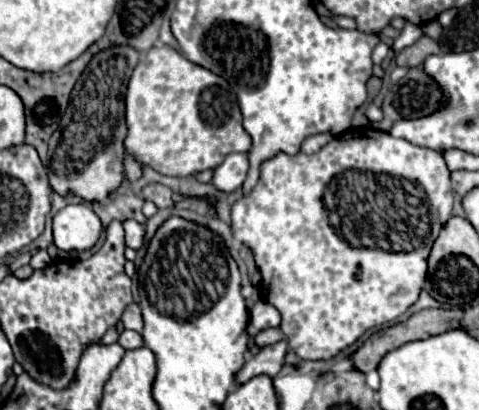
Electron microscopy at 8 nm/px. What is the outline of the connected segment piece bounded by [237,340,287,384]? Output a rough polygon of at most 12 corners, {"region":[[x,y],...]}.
{"region":[[285,340],[263,348],[237,372],[243,384],[275,376],[285,364]]}

